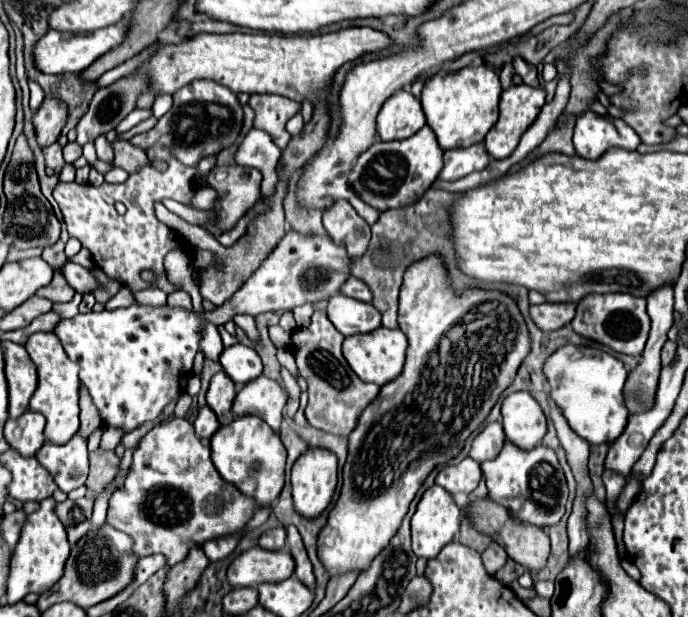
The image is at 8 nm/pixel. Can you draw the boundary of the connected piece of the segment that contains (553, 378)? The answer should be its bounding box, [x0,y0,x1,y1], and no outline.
[544,344,628,444]

